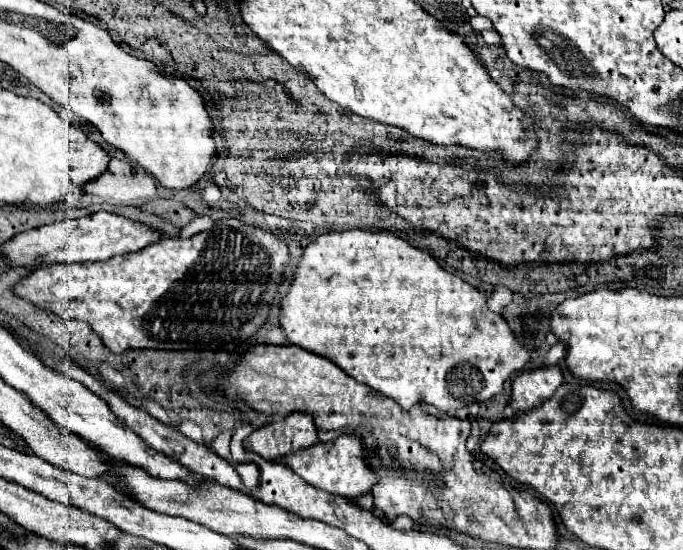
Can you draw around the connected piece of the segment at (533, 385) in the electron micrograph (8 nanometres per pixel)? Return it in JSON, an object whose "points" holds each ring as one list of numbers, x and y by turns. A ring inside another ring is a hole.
{"points":[[557,364,521,372,513,380,513,394,511,394,513,410,529,412,531,408,541,406,545,400,549,400,555,394,561,382,563,382,563,372]]}

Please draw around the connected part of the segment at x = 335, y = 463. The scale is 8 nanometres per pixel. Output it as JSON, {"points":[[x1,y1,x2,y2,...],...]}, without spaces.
{"points":[[341,434,331,442,317,442,309,446,309,450,297,450,287,456,287,466,299,474,307,484,321,488,329,494,341,494,347,498,357,498,369,492,377,484,377,474,365,462,365,442,361,441,361,434]]}

